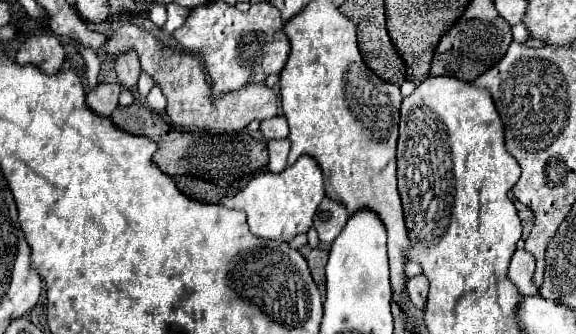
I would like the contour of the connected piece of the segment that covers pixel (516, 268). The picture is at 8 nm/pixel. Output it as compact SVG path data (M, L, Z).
M516 251L512 261L510 261L510 267L508 267L508 277L512 283L516 283L518 291L526 297L526 295L538 295L538 287L532 283L532 277L534 277L534 257L532 253L528 251Z

